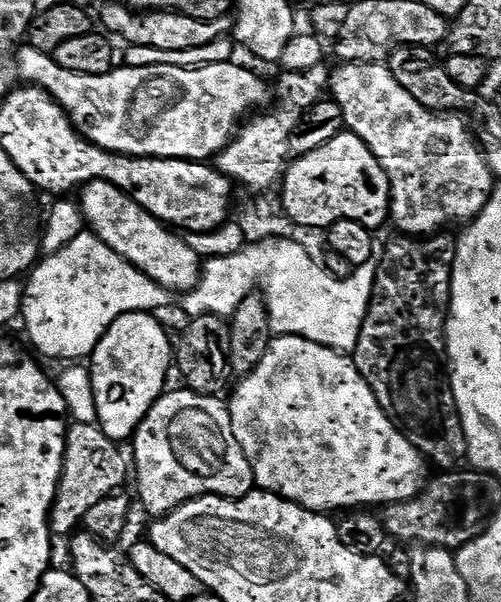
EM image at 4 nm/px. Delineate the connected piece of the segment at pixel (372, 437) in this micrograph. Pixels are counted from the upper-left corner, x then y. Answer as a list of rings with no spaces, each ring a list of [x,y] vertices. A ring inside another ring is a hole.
[[[276,336],[272,345],[266,350],[262,362],[258,362],[256,369],[243,377],[239,383],[240,385],[232,392],[232,400],[227,401],[228,413],[234,426],[234,438],[238,438],[238,446],[242,446],[242,450],[248,456],[252,467],[252,478],[257,489],[278,494],[290,502],[301,504],[303,508],[309,508],[311,512],[325,514],[336,514],[332,512],[338,511],[339,508],[356,510],[361,506],[374,506],[370,504],[380,504],[379,506],[401,504],[402,501],[409,500],[420,492],[426,480],[426,475],[424,476],[425,457],[420,455],[415,444],[408,441],[403,431],[399,432],[401,429],[397,421],[384,413],[374,390],[370,390],[366,378],[362,378],[355,363],[345,353],[335,352],[332,348],[322,346],[318,342],[310,342],[301,336]]]

